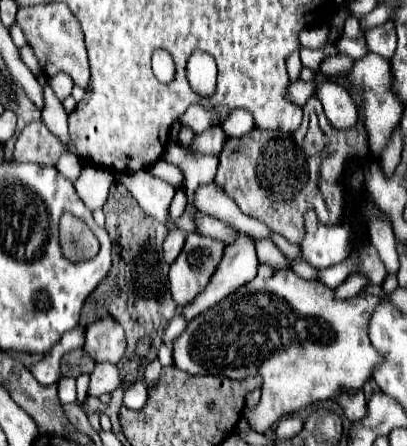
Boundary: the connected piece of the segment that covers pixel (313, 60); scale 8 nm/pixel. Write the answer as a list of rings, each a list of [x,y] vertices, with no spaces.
[[[327,45],[327,47],[323,47],[323,49],[317,49],[317,51],[303,47],[303,49],[301,49],[301,61],[303,61],[303,65],[305,65],[305,67],[311,67],[311,69],[317,73],[317,69],[319,69],[319,63],[321,63],[325,57],[329,57],[329,55],[335,55],[335,53],[337,53],[337,49],[335,49],[333,45]]]

